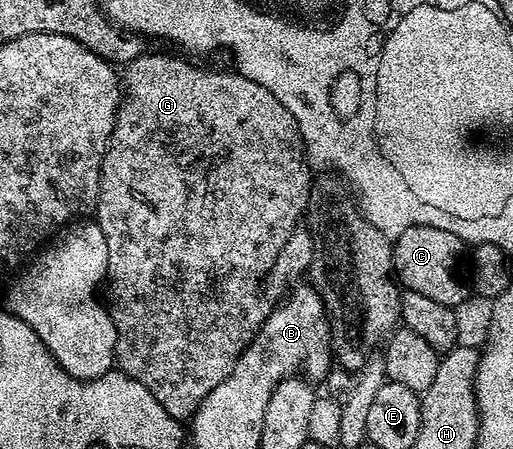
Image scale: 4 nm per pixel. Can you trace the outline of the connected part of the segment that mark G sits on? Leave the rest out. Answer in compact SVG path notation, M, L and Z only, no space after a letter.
M141 54L134 58L122 72L122 99L114 122L112 137L106 154L100 160L100 193L94 209L95 223L106 234L106 254L108 255L108 275L106 292L112 299L110 315L116 331L115 367L126 373L134 382L142 382L154 398L158 398L162 410L175 420L187 421L198 410L198 406L230 374L245 344L260 328L266 315L266 301L262 295L264 275L274 266L278 250L286 246L286 238L301 223L308 207L308 195L314 179L313 169L304 154L302 134L294 114L266 90L250 78L235 71L211 72L199 68L188 60L176 56L148 56Z

